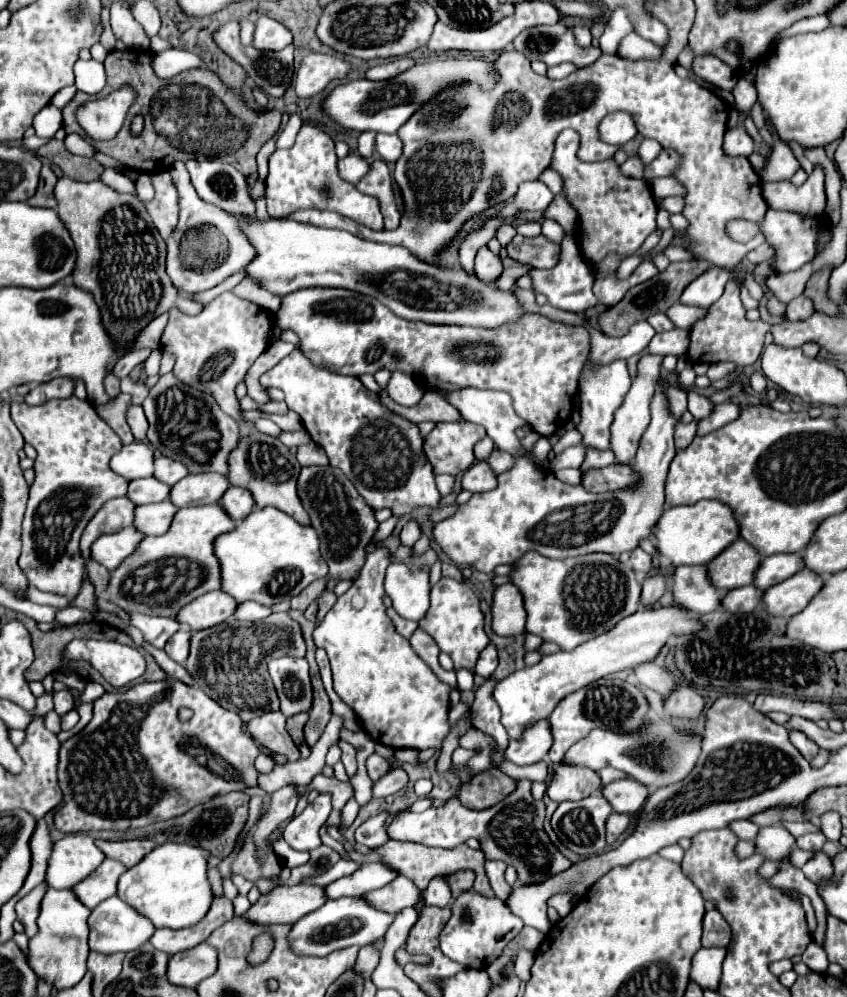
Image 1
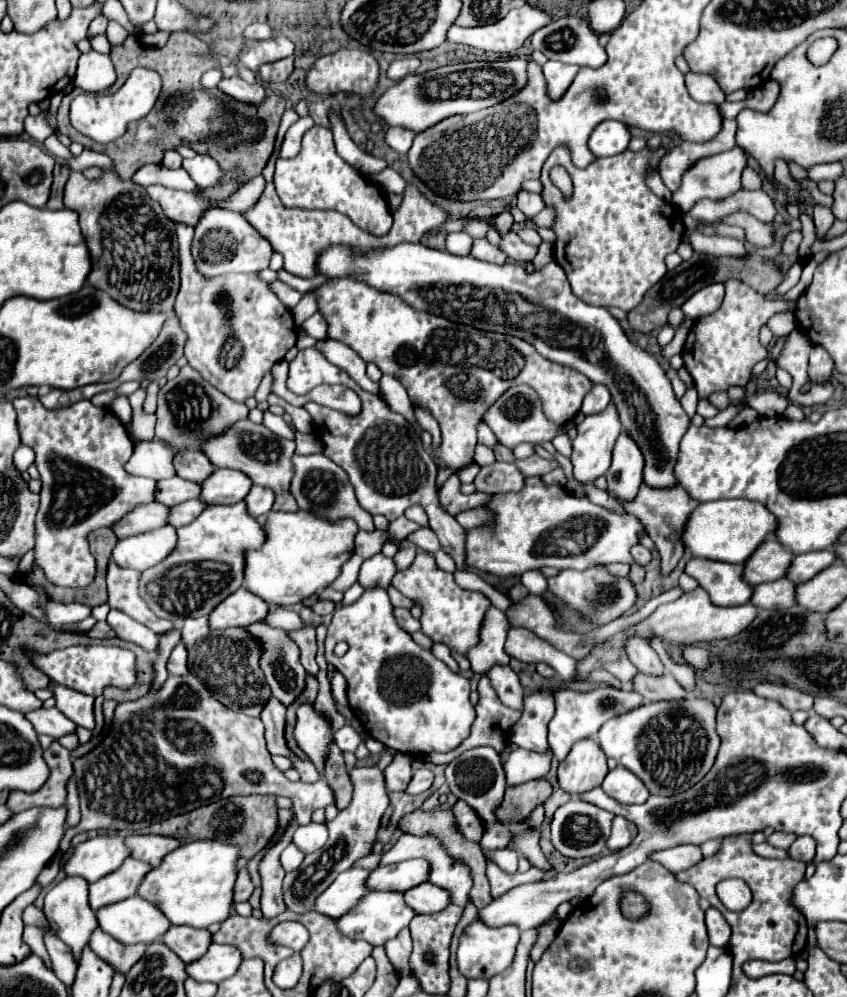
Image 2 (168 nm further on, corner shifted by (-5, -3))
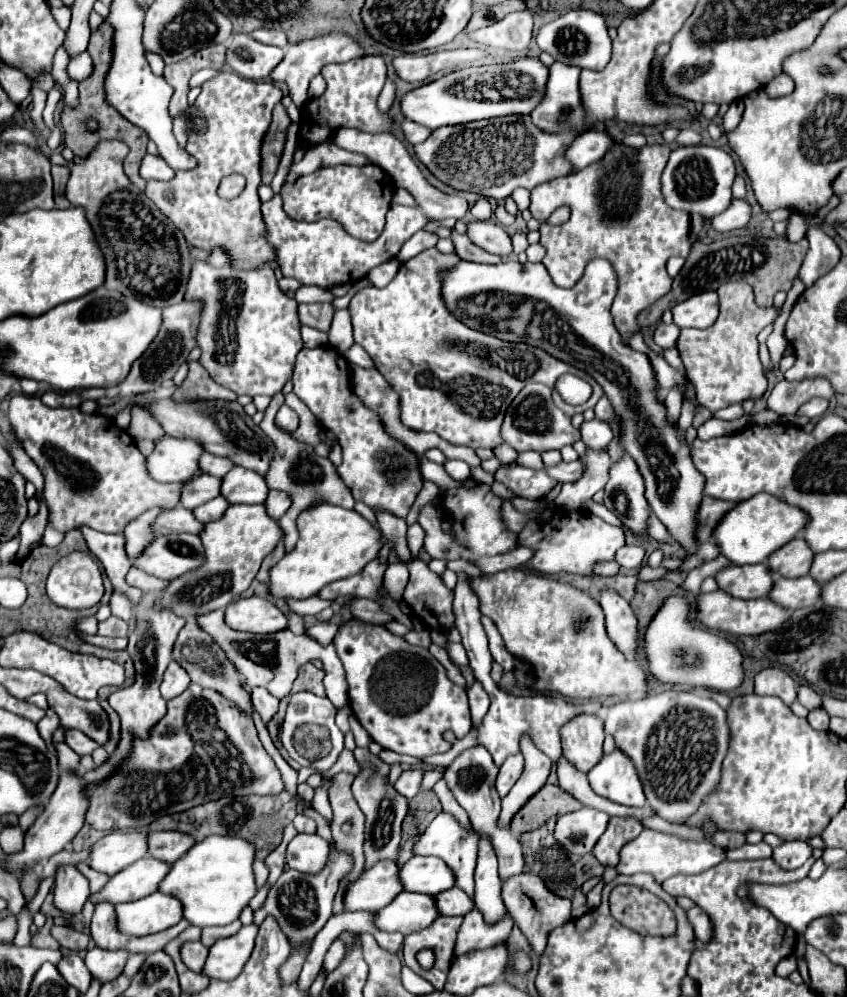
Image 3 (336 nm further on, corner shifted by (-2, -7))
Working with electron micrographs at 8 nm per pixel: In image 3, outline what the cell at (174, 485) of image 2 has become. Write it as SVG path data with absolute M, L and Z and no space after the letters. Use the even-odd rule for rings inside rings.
M202 474L200 478L186 482L186 486L182 490L180 504L184 508L194 510L194 506L202 506L208 500L220 496L220 486L222 486L222 480L220 478L214 478L210 474Z

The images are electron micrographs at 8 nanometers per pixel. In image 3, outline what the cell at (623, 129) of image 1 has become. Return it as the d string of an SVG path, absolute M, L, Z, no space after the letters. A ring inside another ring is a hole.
M584 132L566 150L566 160L572 164L574 170L582 170L588 164L598 162L606 150L612 146L614 138L606 132Z

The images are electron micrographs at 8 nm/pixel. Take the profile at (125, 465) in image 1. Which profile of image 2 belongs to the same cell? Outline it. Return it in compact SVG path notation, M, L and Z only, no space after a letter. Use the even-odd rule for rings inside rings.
M161 440L139 442L135 444L133 456L125 464L125 470L133 476L145 476L153 480L171 478L175 476L173 450Z

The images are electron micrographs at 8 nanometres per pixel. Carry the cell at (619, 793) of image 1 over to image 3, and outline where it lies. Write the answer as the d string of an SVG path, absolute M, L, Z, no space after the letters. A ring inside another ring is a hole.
M618 748L610 754L604 754L602 762L598 762L594 770L588 770L586 776L592 790L610 802L634 808L642 808L646 804L634 764Z

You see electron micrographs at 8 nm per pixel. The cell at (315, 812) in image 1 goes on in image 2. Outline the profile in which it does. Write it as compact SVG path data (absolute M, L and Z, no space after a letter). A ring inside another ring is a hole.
M311 822L307 826L299 826L295 830L293 842L301 852L311 854L311 852L319 850L321 846L325 846L325 842L327 842L327 826L317 824L317 822Z

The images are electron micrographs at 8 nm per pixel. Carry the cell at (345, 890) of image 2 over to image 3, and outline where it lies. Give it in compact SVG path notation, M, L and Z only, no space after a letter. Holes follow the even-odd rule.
M382 860L366 870L356 882L350 884L350 890L346 890L346 910L380 910L382 906L386 906L386 902L404 892L404 886L402 882L398 882L396 874L398 866L390 860Z

